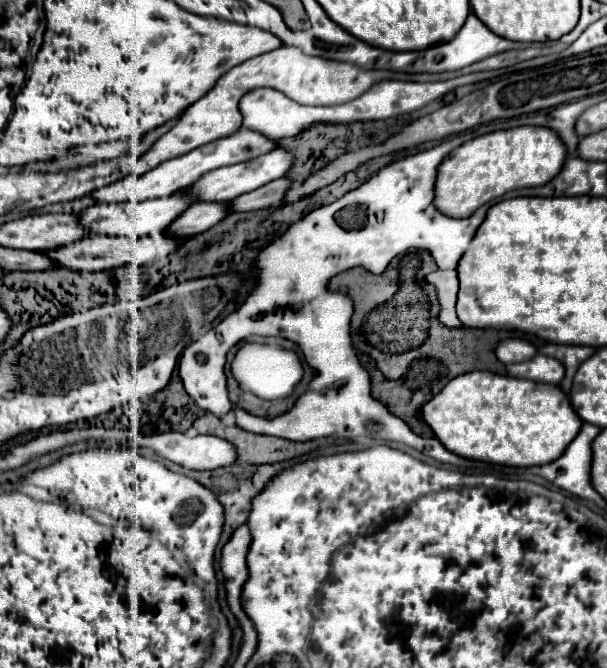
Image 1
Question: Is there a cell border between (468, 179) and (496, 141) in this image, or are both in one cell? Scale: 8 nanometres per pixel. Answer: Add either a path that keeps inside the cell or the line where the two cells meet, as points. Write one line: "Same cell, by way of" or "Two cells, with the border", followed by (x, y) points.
Same cell, by way of (461, 181), (487, 138)

